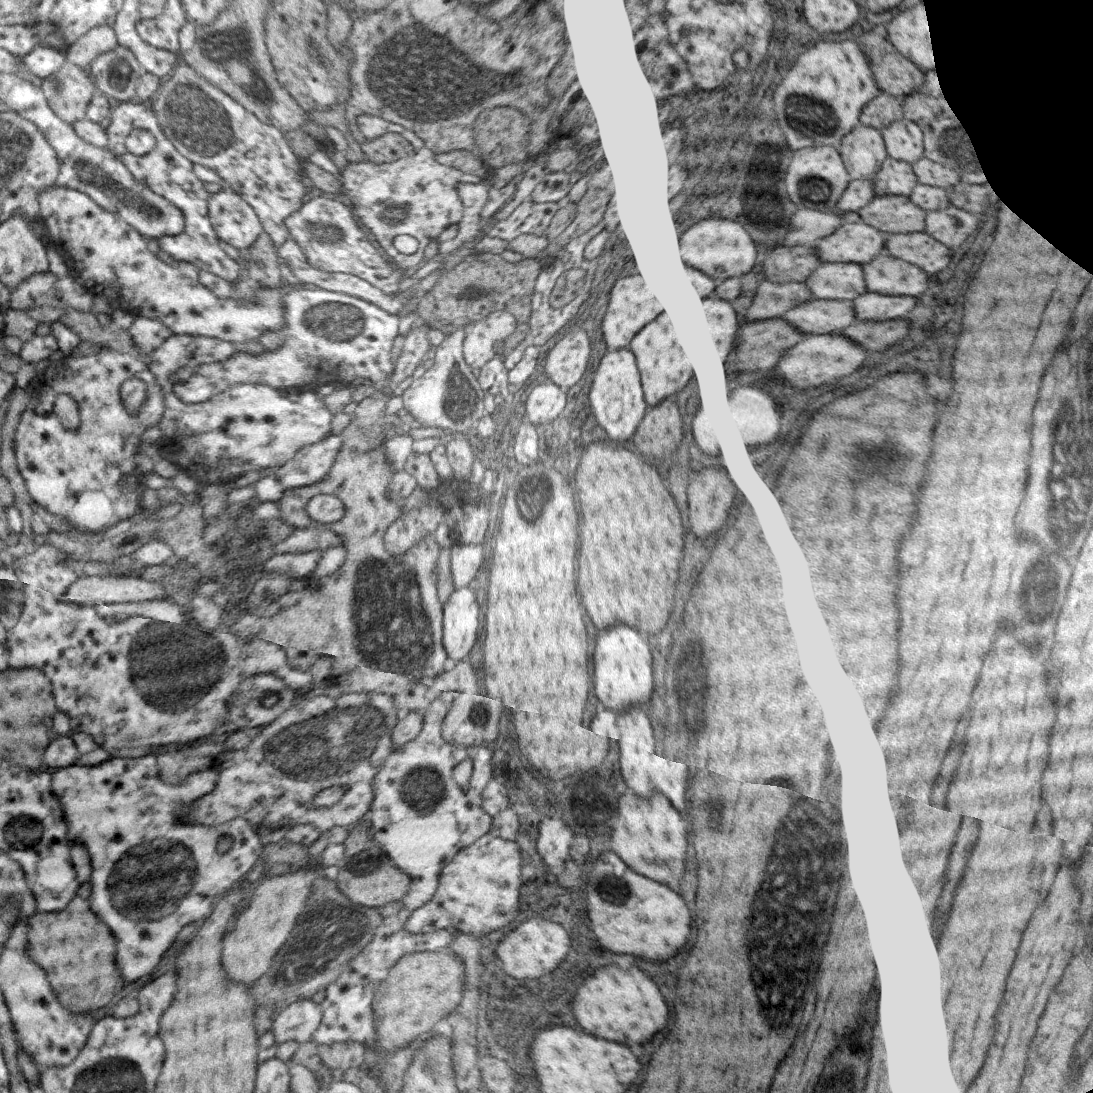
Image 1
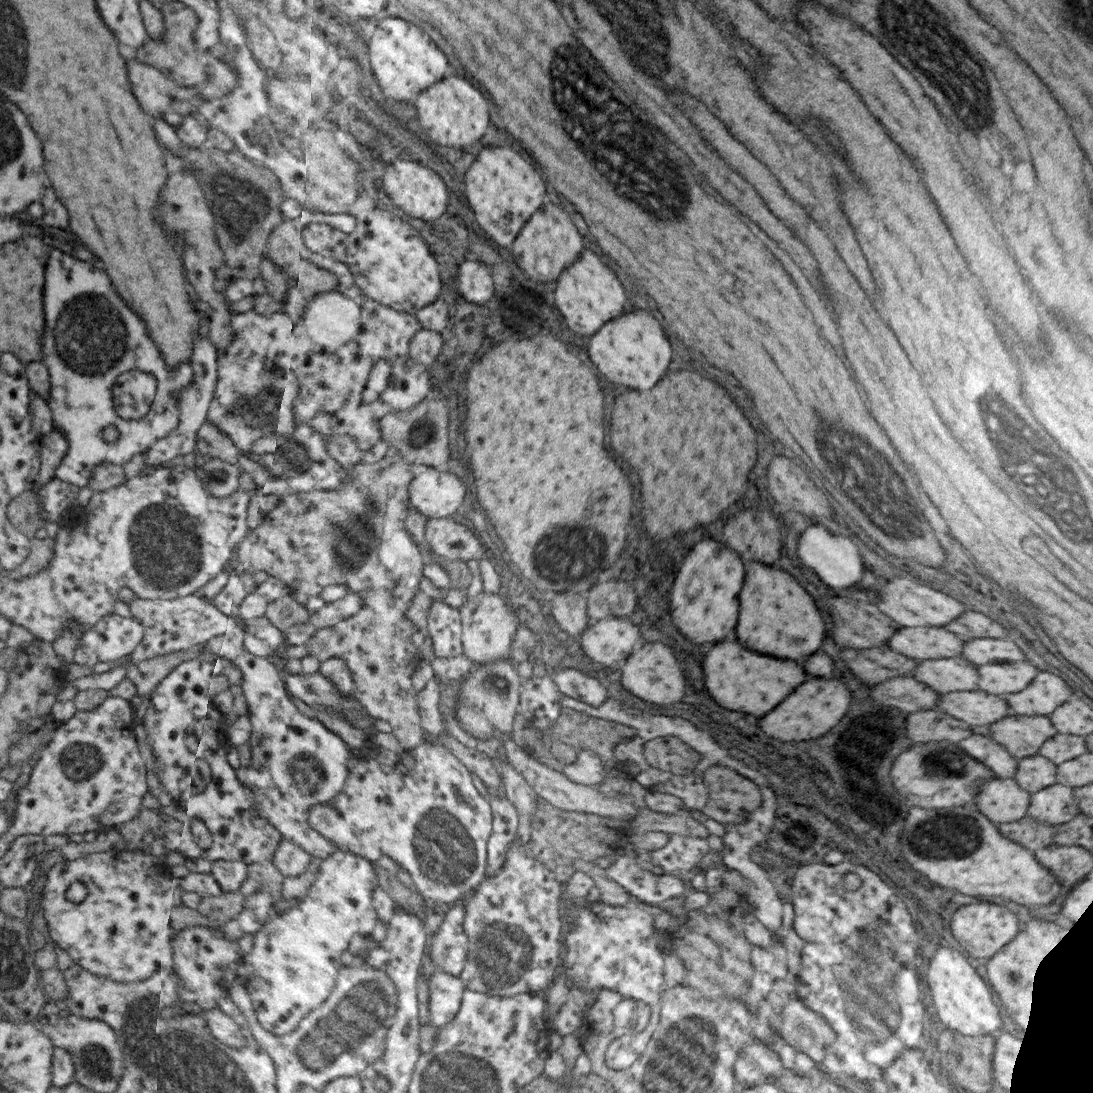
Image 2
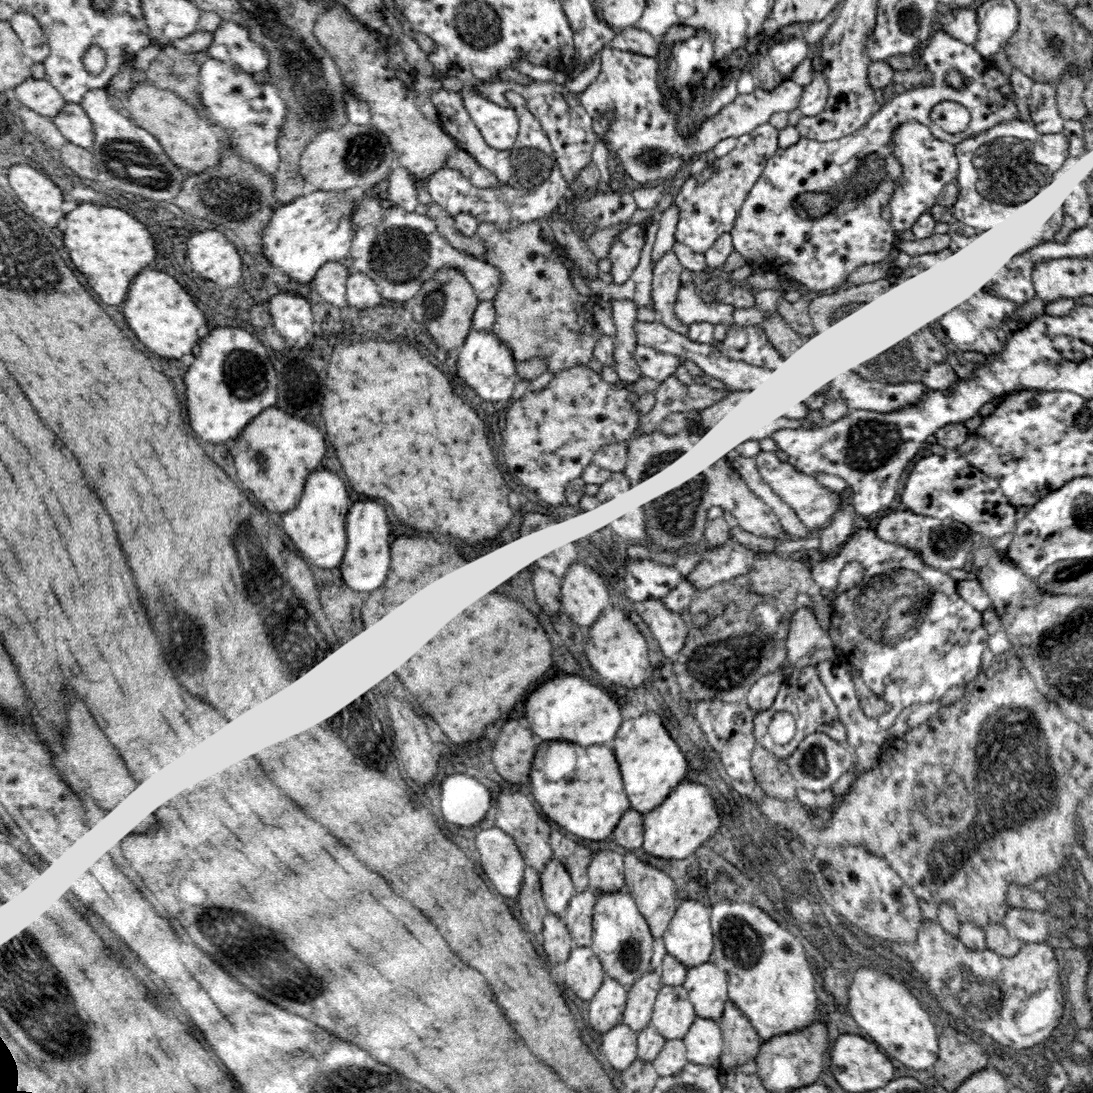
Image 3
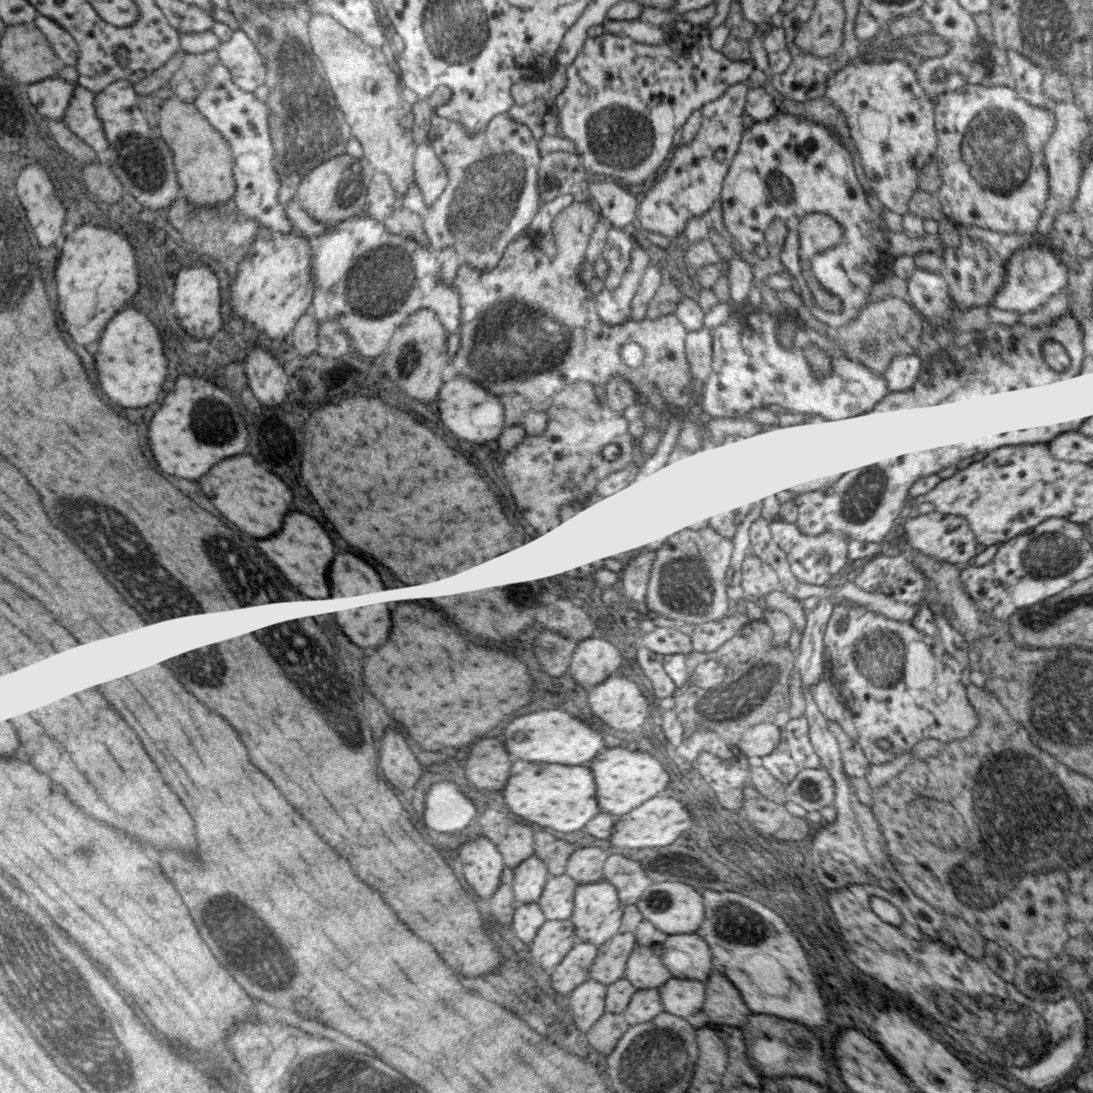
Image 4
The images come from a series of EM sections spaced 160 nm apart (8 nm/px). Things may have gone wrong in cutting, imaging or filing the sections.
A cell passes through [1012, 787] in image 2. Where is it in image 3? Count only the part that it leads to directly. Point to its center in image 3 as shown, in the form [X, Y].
[706, 986]

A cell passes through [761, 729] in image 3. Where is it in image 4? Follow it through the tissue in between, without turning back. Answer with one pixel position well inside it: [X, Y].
[796, 752]

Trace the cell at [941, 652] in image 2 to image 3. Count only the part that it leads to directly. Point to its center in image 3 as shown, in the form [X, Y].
[558, 888]

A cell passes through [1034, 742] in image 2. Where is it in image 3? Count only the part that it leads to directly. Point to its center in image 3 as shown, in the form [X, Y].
[640, 1003]

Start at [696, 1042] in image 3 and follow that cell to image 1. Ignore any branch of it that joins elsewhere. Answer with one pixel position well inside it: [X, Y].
[904, 141]

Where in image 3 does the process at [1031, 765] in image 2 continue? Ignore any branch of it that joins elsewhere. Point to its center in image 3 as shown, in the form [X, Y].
[673, 1012]

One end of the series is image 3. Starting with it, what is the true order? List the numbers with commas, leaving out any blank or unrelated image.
3, 4, 1, 2

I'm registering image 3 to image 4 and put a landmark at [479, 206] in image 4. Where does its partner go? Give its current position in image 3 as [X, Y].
[501, 199]

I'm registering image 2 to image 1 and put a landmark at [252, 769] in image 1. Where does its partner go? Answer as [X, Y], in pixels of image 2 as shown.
[194, 413]

